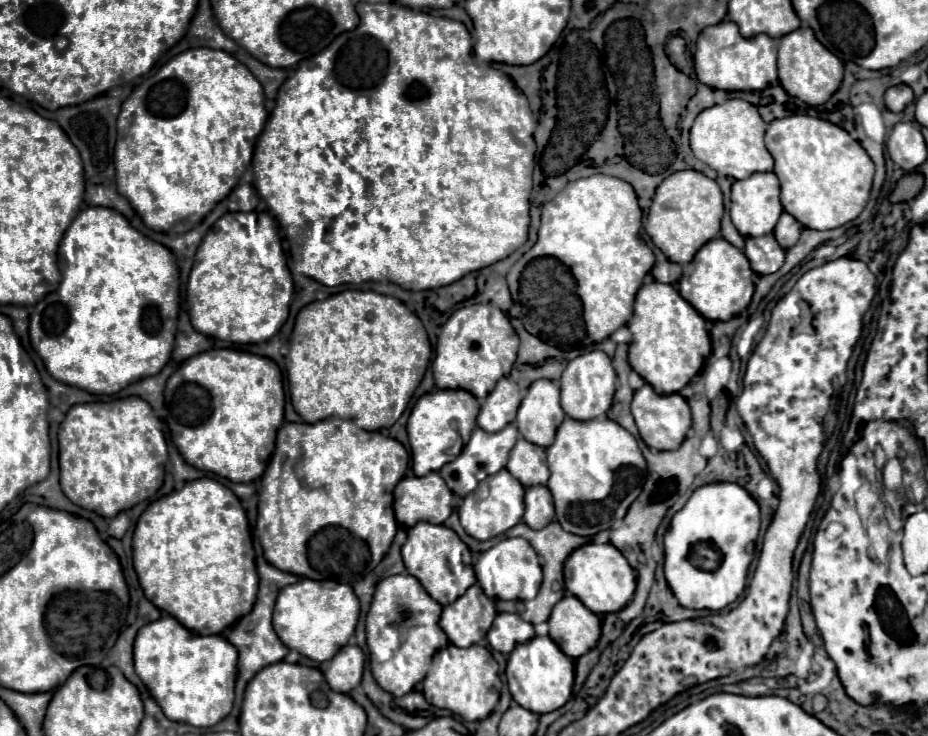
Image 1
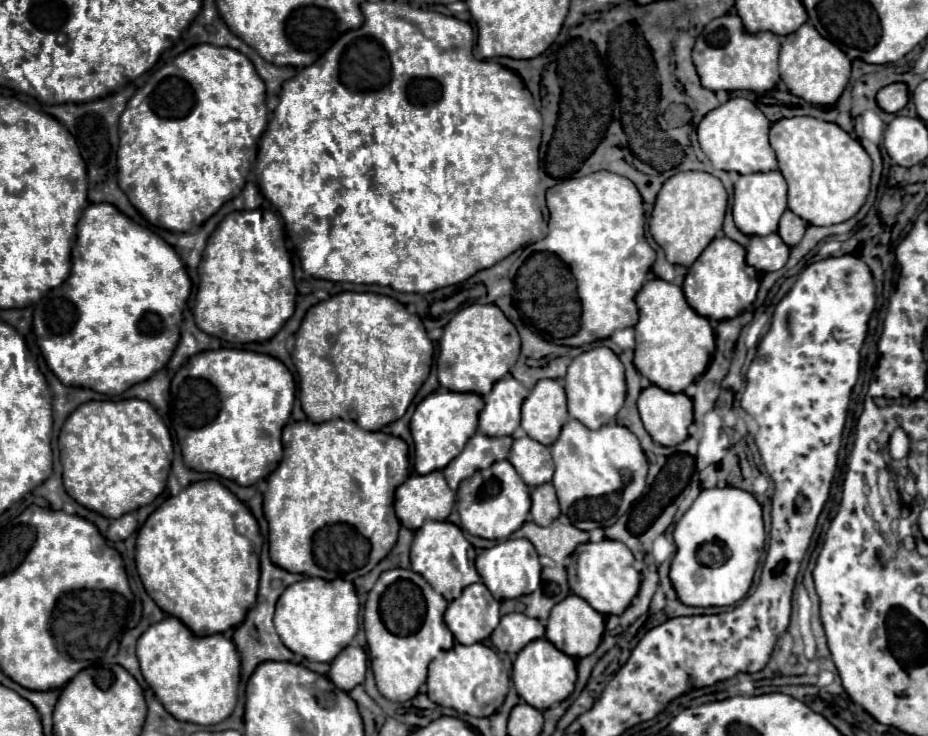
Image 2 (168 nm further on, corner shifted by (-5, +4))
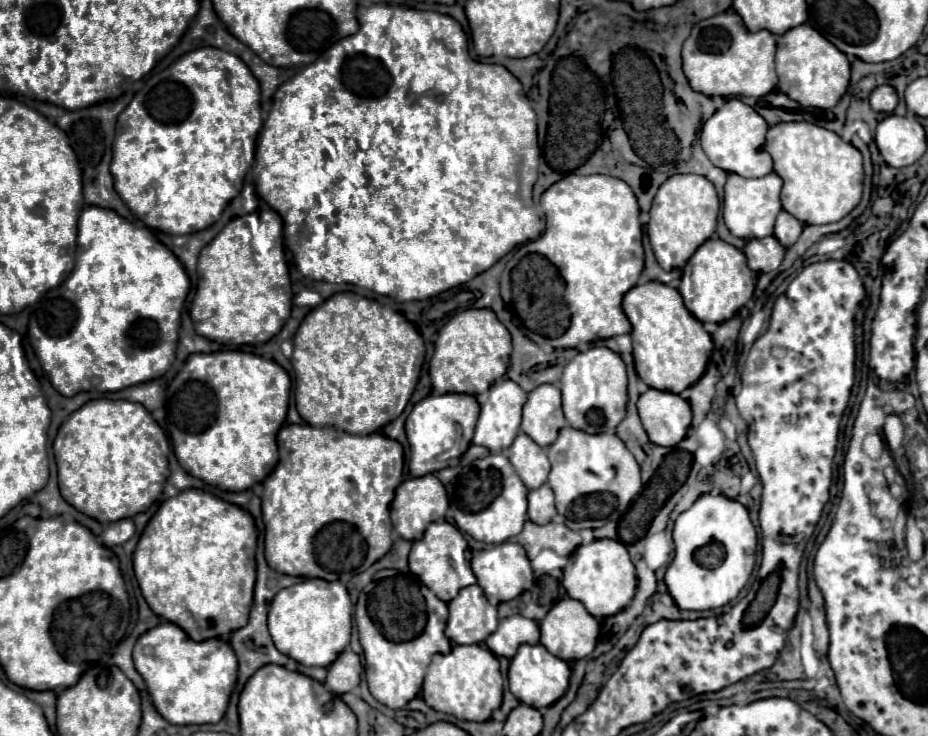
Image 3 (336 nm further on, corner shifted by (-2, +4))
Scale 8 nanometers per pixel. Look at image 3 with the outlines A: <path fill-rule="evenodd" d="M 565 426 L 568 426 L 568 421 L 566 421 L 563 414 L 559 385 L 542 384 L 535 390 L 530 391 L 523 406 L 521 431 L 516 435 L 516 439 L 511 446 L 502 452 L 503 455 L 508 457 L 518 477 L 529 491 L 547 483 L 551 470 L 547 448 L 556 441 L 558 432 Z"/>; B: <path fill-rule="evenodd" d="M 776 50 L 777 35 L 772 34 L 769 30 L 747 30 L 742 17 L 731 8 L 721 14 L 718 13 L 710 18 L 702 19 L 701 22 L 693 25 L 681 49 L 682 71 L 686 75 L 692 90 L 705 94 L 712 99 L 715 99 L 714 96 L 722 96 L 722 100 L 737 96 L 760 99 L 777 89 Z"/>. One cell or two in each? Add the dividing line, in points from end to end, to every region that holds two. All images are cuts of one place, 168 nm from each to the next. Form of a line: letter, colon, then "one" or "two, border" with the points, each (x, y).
A: two, border (521, 431), (523, 430), (541, 447), (546, 449)
B: one

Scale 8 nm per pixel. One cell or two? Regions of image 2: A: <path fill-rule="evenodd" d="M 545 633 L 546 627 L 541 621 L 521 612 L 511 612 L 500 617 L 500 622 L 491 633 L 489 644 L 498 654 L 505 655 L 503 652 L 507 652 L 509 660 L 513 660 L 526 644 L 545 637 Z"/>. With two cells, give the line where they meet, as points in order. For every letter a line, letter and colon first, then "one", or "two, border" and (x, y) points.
A: one

